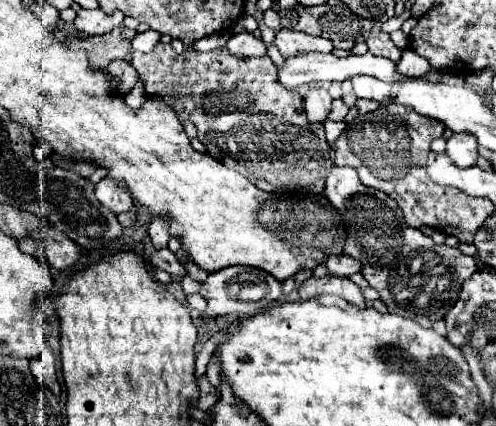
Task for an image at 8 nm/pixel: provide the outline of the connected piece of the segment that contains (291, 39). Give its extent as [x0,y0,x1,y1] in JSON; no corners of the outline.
[275,28,333,58]

